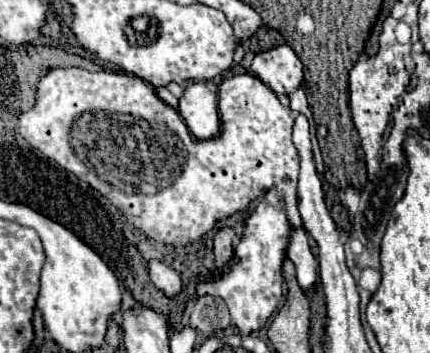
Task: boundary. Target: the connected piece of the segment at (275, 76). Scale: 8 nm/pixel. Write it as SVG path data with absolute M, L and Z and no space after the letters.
M283 44L267 52L255 54L249 74L257 76L267 84L277 96L287 96L295 92L303 82L303 64L291 46Z

